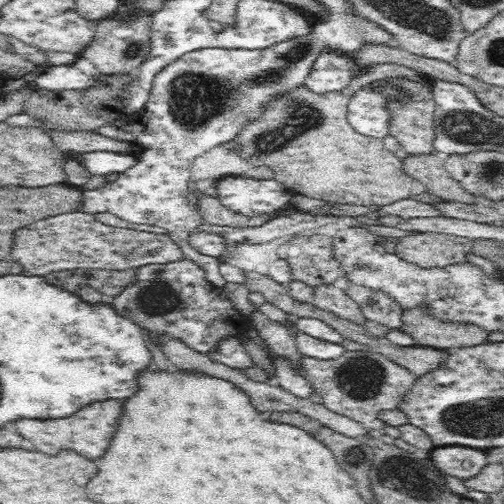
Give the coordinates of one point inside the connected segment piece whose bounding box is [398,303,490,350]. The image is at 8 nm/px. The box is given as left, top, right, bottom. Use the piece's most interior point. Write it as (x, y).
(420, 322)

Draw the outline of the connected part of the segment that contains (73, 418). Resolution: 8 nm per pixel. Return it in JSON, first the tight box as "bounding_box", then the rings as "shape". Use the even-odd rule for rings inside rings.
{"bounding_box":[10,400,118,460],"shape":[[[104,400],[104,402],[94,402],[90,406],[82,406],[68,416],[57,419],[31,419],[15,418],[10,421],[10,426],[22,438],[26,438],[34,449],[44,452],[44,454],[56,455],[56,450],[70,450],[80,454],[82,457],[90,460],[100,456],[102,448],[106,448],[106,442],[110,434],[114,432],[114,422],[118,416],[118,404],[114,400]]]}

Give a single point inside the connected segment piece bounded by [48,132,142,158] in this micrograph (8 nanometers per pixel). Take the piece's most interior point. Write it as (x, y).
(77, 143)

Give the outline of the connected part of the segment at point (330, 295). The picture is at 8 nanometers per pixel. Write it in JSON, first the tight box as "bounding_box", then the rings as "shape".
{"bounding_box":[311,283,366,325],"shape":[[[320,283],[314,286],[313,293],[311,304],[315,308],[330,312],[338,318],[349,320],[357,325],[362,325],[366,320],[358,311],[358,304],[354,304],[352,298],[344,294],[344,290],[335,287],[332,283]]]}

